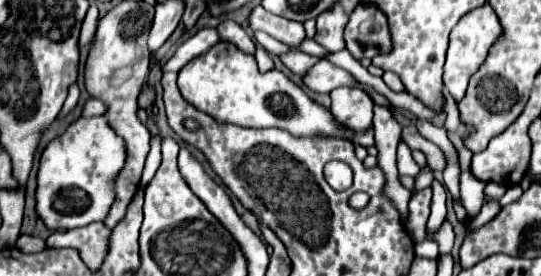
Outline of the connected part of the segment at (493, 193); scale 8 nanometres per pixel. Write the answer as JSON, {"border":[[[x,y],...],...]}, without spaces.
{"border":[[[489,182],[487,186],[485,186],[485,200],[501,200],[501,196],[505,194],[505,186],[501,186],[501,184],[495,184],[495,182]]]}

